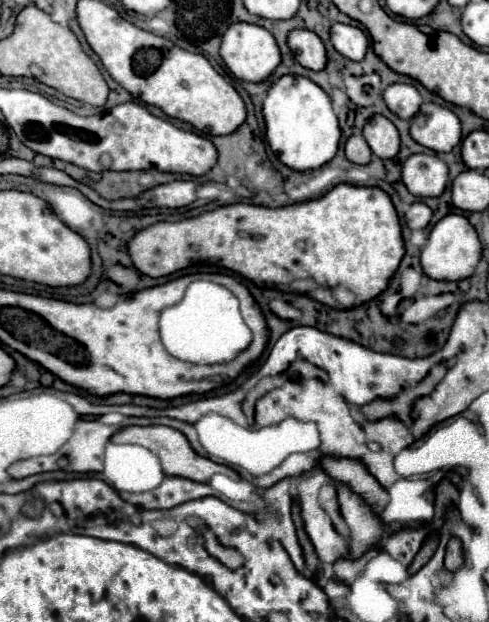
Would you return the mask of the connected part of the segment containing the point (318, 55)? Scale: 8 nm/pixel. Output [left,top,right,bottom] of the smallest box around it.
[289,30,327,70]

